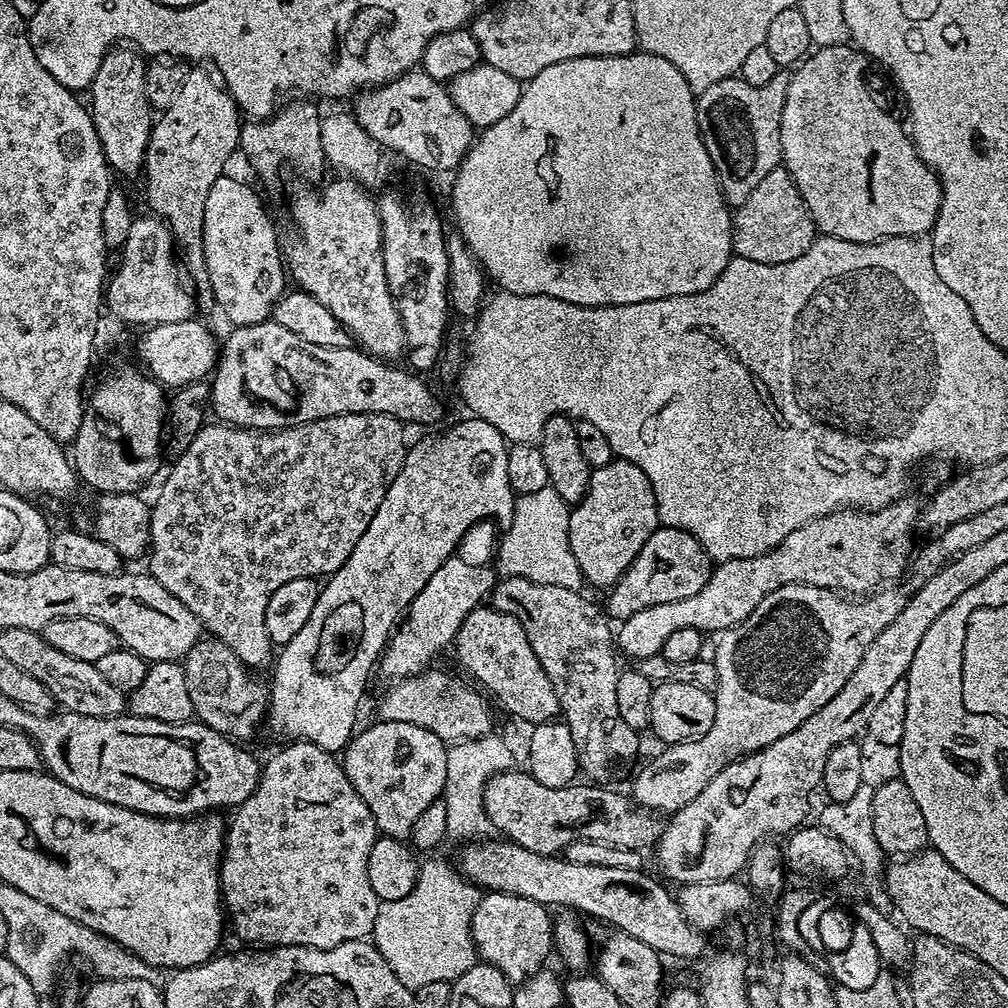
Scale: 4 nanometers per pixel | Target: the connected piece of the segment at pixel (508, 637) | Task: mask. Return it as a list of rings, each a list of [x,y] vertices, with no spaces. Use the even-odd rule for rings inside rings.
[[[491,606],[478,607],[462,622],[454,641],[455,648],[461,666],[473,676],[471,679],[493,701],[496,699],[510,715],[525,720],[528,726],[545,724],[547,720],[560,716],[560,703],[550,686],[550,678],[546,678],[546,670],[542,670],[542,662],[538,662],[538,654],[534,654],[534,649],[530,647],[530,638],[526,638],[526,630],[522,622],[518,622],[518,618],[510,614],[502,614]]]

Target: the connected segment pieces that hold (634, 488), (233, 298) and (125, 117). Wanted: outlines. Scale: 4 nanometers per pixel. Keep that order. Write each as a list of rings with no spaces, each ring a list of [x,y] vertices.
[[[614,458],[606,466],[592,469],[588,493],[570,511],[570,550],[574,550],[585,581],[596,588],[611,589],[659,524],[650,478],[637,464]]]
[[[231,174],[220,176],[210,186],[210,194],[206,194],[206,210],[204,211],[204,265],[208,268],[210,293],[216,299],[218,307],[232,326],[250,326],[261,324],[269,319],[272,309],[276,307],[280,297],[286,291],[286,269],[282,255],[282,244],[276,241],[276,232],[272,229],[272,220],[260,201],[260,196],[248,184],[235,180]]]
[[[132,46],[109,48],[102,58],[102,66],[98,66],[98,74],[94,74],[90,95],[94,130],[109,169],[117,177],[132,176],[135,172],[137,175],[144,166],[144,155],[154,123],[154,110],[146,98],[145,57]]]

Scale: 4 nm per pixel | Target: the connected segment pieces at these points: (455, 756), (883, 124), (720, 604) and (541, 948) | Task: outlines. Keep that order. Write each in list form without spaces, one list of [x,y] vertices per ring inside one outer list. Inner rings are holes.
[[[497,734],[479,736],[473,740],[453,743],[446,754],[446,786],[443,802],[446,806],[448,836],[459,842],[476,842],[493,835],[494,829],[484,809],[484,787],[494,774],[509,771],[512,748]]]
[[[851,43],[839,44],[838,46],[826,46],[816,48],[811,54],[804,57],[799,64],[795,65],[791,73],[788,85],[786,86],[786,102],[782,106],[782,126],[780,127],[780,158],[782,166],[794,178],[798,186],[798,194],[806,202],[810,210],[812,220],[816,223],[817,229],[825,236],[842,238],[848,242],[859,244],[872,244],[875,240],[885,240],[888,236],[920,236],[931,233],[938,218],[940,209],[940,179],[936,172],[920,155],[912,137],[904,128],[872,97],[868,84],[864,81],[864,71],[870,67],[870,61],[859,48]]]
[[[903,503],[889,504],[886,508],[875,510],[837,510],[825,516],[819,516],[813,520],[807,520],[805,524],[798,526],[776,548],[770,549],[766,554],[754,558],[738,558],[737,560],[721,560],[715,565],[702,590],[698,594],[690,594],[690,598],[682,598],[678,602],[662,602],[662,606],[646,606],[646,610],[638,610],[638,614],[630,614],[615,629],[614,640],[619,651],[633,656],[633,661],[659,656],[664,651],[666,638],[675,634],[677,630],[697,628],[705,634],[719,634],[738,626],[774,590],[778,590],[787,584],[809,584],[819,588],[831,588],[844,594],[867,594],[876,591],[877,588],[896,582],[908,571],[909,563],[914,555],[912,548],[912,531],[917,531],[918,524],[912,516],[903,508]]]
[[[488,892],[481,895],[478,906],[474,910],[472,919],[472,941],[476,947],[477,957],[485,964],[492,964],[514,986],[523,984],[531,978],[535,972],[543,969],[548,952],[553,951],[554,941],[552,939],[553,917],[548,917],[549,909],[545,905],[534,902],[530,898],[522,898],[518,894],[506,894],[505,892]]]

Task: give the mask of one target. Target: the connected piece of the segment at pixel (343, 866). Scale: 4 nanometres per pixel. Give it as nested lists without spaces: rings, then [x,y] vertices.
[[[297,739],[295,742],[288,742],[281,752],[276,752],[269,758],[268,764],[263,765],[260,781],[254,790],[254,794],[250,794],[250,798],[246,798],[246,802],[242,802],[239,808],[231,813],[230,819],[226,824],[226,835],[224,838],[224,854],[220,861],[220,891],[222,893],[222,903],[226,909],[227,915],[230,917],[230,928],[236,931],[236,936],[240,940],[245,940],[248,946],[267,946],[268,948],[285,948],[286,946],[306,946],[307,948],[333,948],[334,946],[342,946],[342,942],[350,942],[351,940],[362,940],[372,935],[372,927],[378,918],[378,910],[382,901],[374,894],[373,888],[370,886],[370,878],[366,874],[366,862],[370,862],[370,846],[374,846],[378,829],[374,818],[370,814],[370,810],[366,806],[366,802],[362,802],[362,798],[358,794],[358,790],[354,790],[354,786],[350,782],[350,778],[344,773],[344,765],[333,753],[322,750],[322,746],[311,744],[309,740]]]

